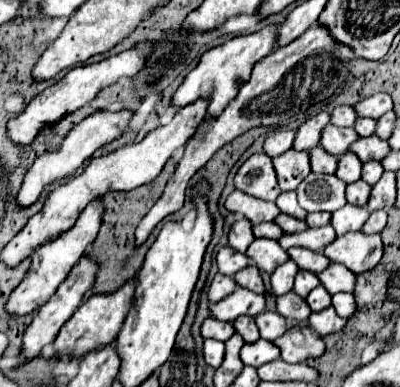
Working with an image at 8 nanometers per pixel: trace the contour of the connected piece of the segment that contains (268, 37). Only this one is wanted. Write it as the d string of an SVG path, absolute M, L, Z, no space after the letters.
M269 25L269 27L265 27L265 29L261 29L261 31L253 33L253 35L233 37L233 39L225 41L223 45L203 53L199 65L177 87L177 91L175 91L173 99L171 99L171 105L173 107L185 107L185 105L191 105L191 101L197 101L201 97L201 99L209 101L205 119L219 117L219 113L225 109L225 105L239 93L239 87L241 87L239 83L245 83L249 79L253 65L273 51L275 33L277 33L277 25Z

